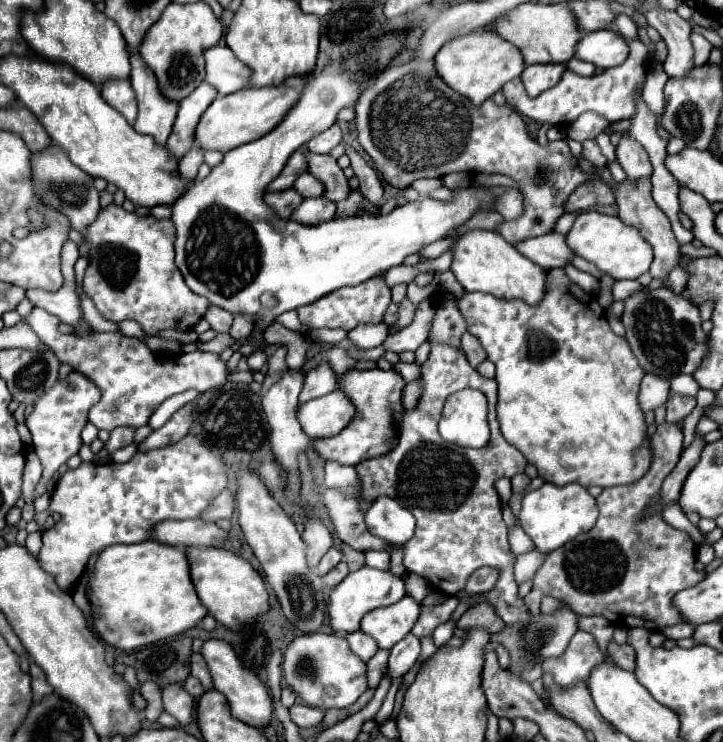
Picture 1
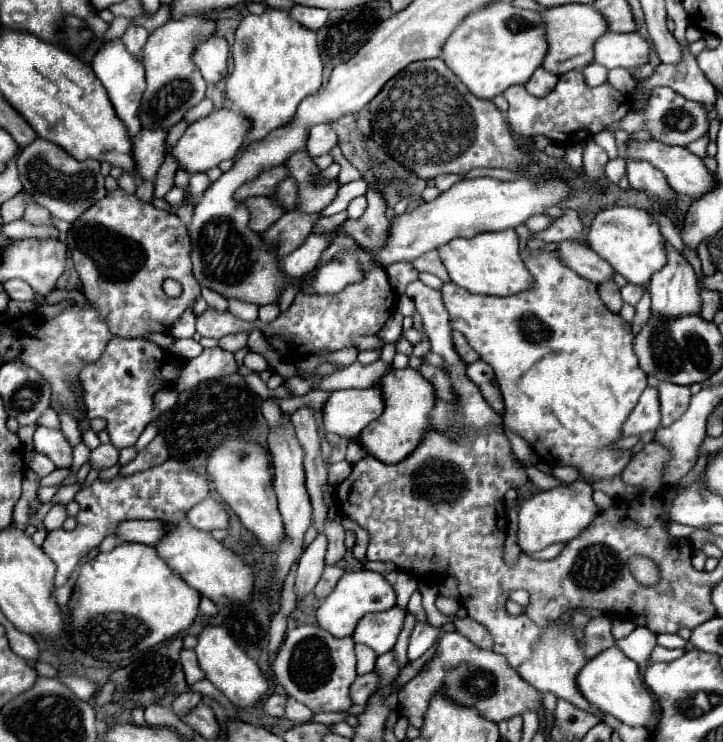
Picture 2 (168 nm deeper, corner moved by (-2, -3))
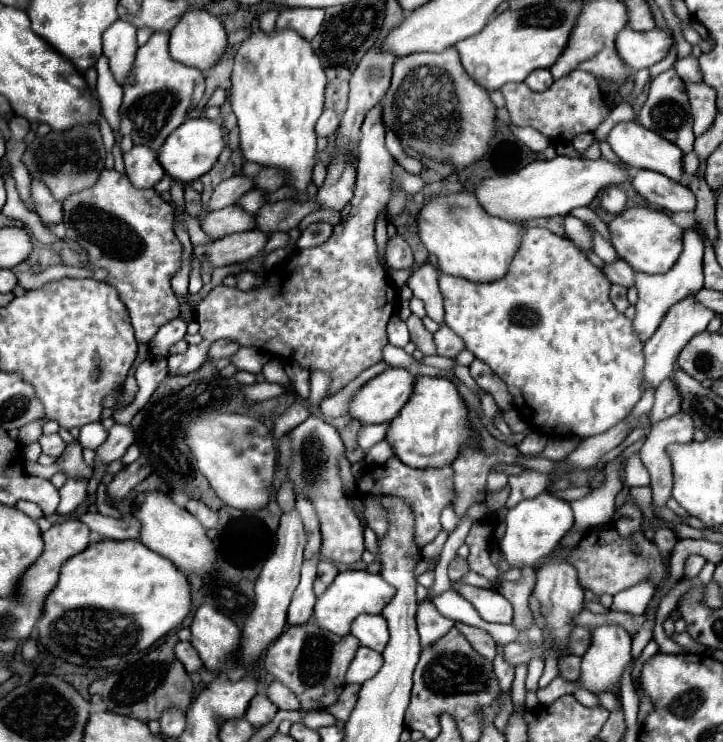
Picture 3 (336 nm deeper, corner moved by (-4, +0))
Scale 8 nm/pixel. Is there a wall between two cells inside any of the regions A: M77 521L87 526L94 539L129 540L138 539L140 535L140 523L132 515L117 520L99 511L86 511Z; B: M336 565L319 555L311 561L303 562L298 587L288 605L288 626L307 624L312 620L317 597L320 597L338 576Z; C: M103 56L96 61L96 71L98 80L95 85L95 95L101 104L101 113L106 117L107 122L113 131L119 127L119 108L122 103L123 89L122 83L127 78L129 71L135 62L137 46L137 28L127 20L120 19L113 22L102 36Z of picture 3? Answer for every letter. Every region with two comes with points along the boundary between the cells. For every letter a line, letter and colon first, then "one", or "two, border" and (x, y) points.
A: one
B: two, border (322, 558), (317, 563), (316, 574), (312, 582), (312, 590), (317, 596)
C: two, border (103, 55), (107, 58), (109, 68), (114, 77), (121, 84)

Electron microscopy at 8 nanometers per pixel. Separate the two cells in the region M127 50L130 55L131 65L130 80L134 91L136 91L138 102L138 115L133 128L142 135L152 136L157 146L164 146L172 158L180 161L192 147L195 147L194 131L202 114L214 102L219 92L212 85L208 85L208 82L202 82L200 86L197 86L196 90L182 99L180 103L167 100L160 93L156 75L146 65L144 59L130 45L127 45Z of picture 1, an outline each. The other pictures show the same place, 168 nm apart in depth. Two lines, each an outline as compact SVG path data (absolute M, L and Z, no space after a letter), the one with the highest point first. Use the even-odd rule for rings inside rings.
M127 45L127 50L131 65L130 80L138 102L133 128L142 135L152 136L157 146L164 146L174 126L178 103L163 98L156 75L130 45Z
M202 82L196 90L178 103L173 129L164 145L176 161L182 160L184 155L195 147L194 131L202 114L218 95L219 92L212 85Z

